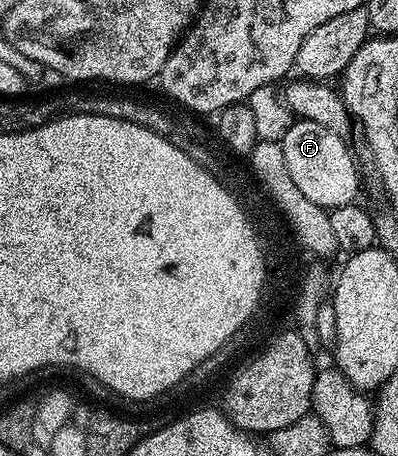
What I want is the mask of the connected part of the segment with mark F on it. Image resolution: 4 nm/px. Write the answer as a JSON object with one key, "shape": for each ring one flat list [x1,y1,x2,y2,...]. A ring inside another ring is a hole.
{"shape":[[310,119,296,120,281,140,284,149,284,161,295,185,305,197,315,205,330,211,343,205,356,202,359,193,359,173,355,161,342,136,311,122]]}

